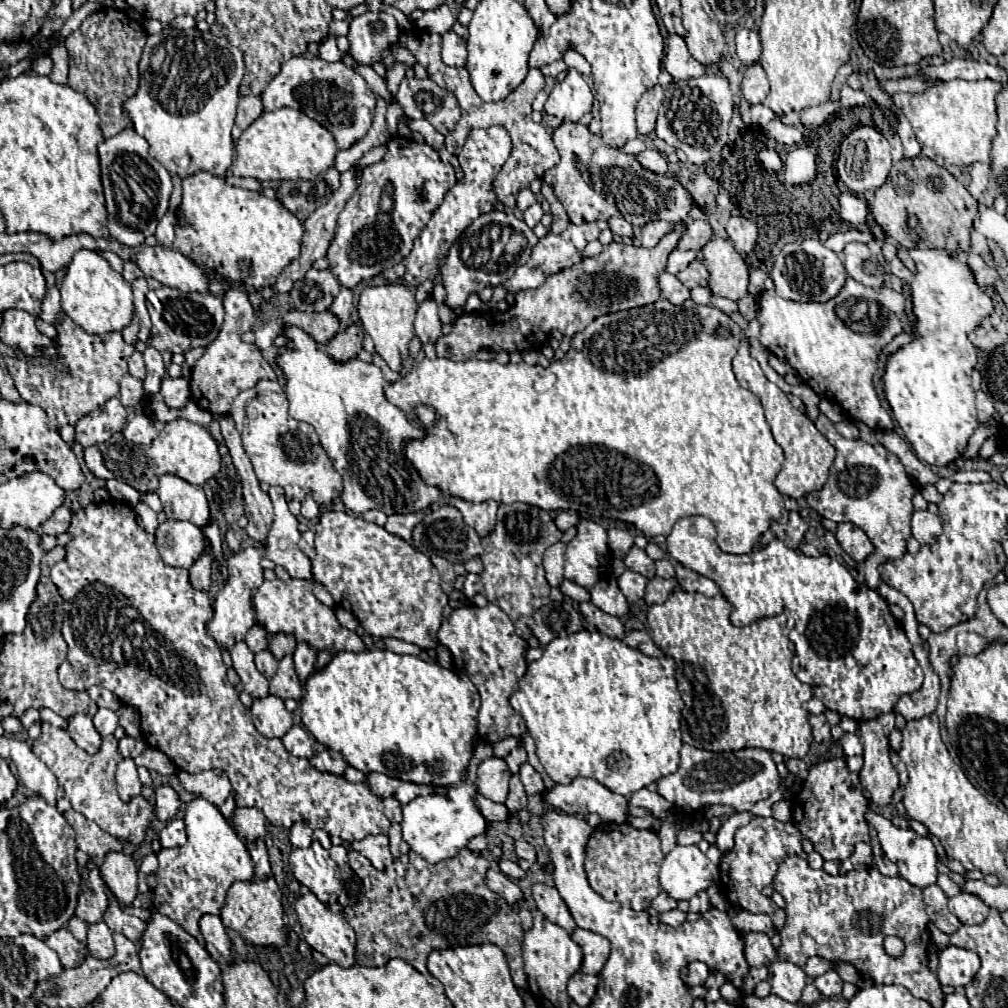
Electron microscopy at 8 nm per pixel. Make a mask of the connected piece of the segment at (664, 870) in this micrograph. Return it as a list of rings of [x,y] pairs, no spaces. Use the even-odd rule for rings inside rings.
[[[675,846],[661,864],[659,882],[671,898],[689,900],[697,892],[719,884],[719,866],[697,846]]]

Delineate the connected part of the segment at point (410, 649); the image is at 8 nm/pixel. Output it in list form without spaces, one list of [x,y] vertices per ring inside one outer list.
[[[385,638],[383,642],[395,654],[413,654],[413,656],[419,656],[419,652],[421,652],[419,646],[409,644],[409,642],[403,642],[403,640],[397,640],[397,638]]]

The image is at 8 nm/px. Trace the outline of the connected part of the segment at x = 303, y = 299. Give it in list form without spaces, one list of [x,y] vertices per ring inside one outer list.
[[[311,268],[301,280],[297,280],[289,292],[293,308],[299,312],[323,312],[339,294],[341,284],[331,270]]]

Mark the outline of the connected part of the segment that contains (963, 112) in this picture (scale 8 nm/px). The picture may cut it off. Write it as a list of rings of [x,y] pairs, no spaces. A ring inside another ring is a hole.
[[[951,80],[931,84],[921,94],[893,94],[895,106],[899,106],[909,118],[917,142],[921,146],[931,146],[947,164],[969,166],[973,162],[989,162],[991,140],[997,130],[997,112],[995,112],[995,94],[1003,86],[995,80]]]

